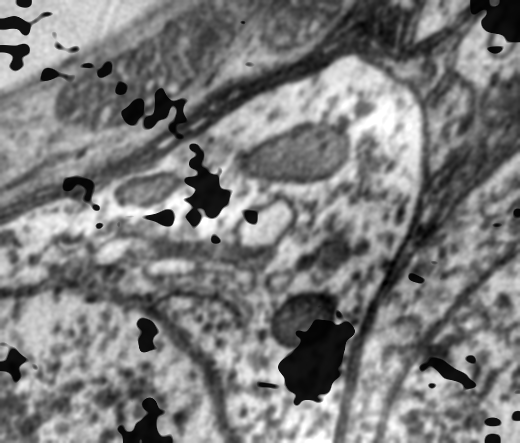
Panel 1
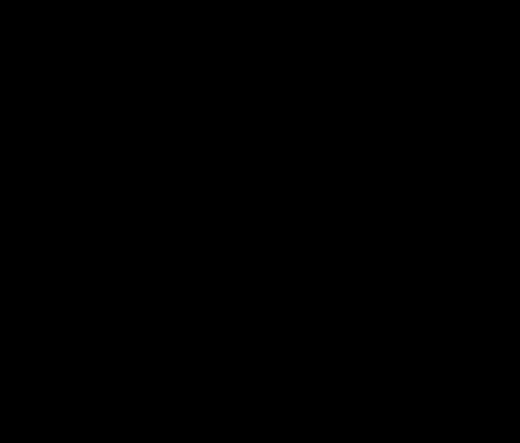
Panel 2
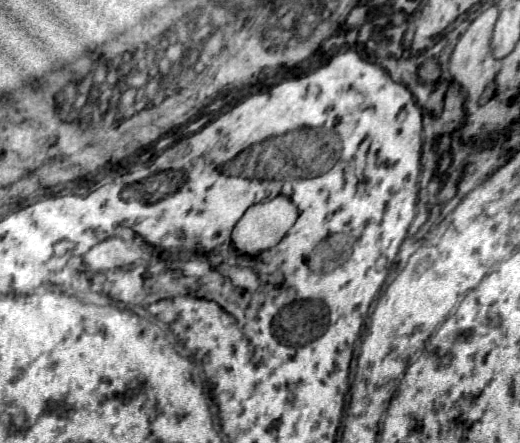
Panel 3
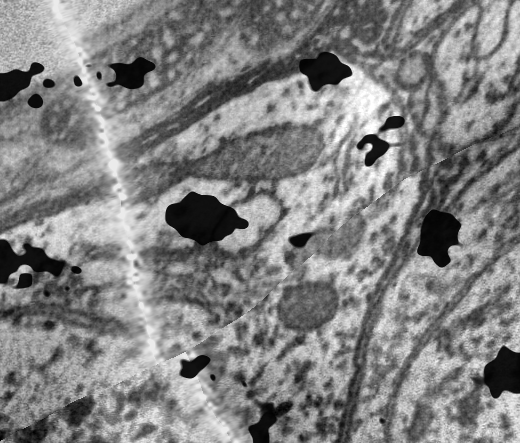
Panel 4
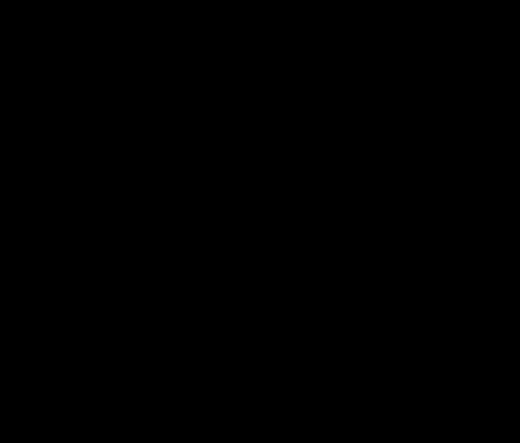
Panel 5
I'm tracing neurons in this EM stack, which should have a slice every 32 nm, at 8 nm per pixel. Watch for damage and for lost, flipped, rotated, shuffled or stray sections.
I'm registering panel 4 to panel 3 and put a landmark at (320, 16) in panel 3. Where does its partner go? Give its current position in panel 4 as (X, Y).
(303, 14)

